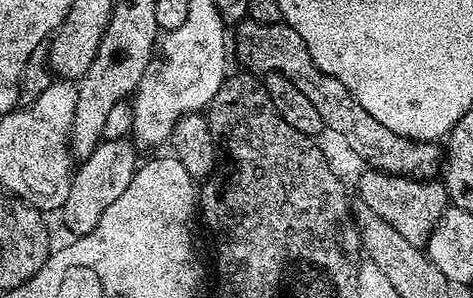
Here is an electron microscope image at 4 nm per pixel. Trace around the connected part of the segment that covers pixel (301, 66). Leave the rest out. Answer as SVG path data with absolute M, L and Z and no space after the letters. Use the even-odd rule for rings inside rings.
M250 17L244 19L233 31L233 55L234 58L235 55L239 58L239 63L243 66L240 68L244 72L254 73L259 77L268 75L289 77L289 81L293 81L293 85L297 85L297 89L301 89L301 94L317 108L317 113L321 113L324 128L328 132L332 131L333 134L340 135L347 142L348 149L357 158L367 162L368 168L384 171L390 175L407 175L410 179L433 179L440 174L445 163L445 151L438 142L426 139L407 139L401 133L393 133L393 129L385 129L385 125L381 125L381 121L377 121L377 117L373 117L373 113L369 113L365 105L361 105L361 101L357 101L357 97L353 97L353 93L345 89L345 85L341 85L339 78L317 69L317 61L309 57L309 49L305 49L305 41L301 41L297 29L293 29L288 23L282 21L262 23Z

